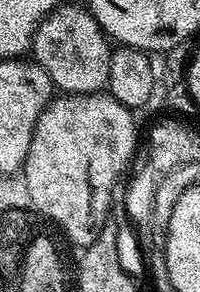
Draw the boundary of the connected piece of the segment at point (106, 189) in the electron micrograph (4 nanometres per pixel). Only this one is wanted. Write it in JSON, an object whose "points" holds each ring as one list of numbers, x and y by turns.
{"points":[[108,91,100,93,66,93,54,96,48,107,39,115,39,123,33,132,31,147,23,166,23,175,29,180,33,200,46,213,51,213,69,229,77,241,86,242,97,232,106,228,105,216,113,201,113,188,121,172,133,157,137,145,137,130,134,114,123,103,116,101]]}

